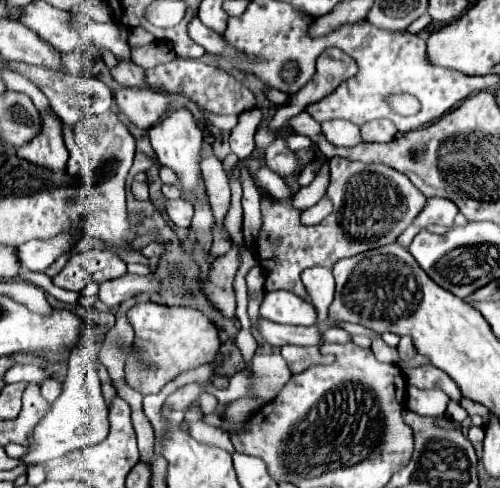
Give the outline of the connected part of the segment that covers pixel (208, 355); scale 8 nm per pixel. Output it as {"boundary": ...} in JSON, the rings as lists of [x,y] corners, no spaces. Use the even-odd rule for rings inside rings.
{"boundary":[[[141,302],[135,304],[127,312],[127,316],[135,330],[135,344],[141,346],[143,350],[143,358],[157,364],[155,372],[149,372],[143,366],[135,366],[131,362],[127,364],[125,368],[127,382],[141,394],[157,394],[177,374],[193,370],[201,364],[209,364],[221,346],[217,328],[201,312],[193,308],[183,308],[183,306],[169,308],[169,306],[159,306],[155,302]],[[175,332],[181,332],[181,350],[179,346],[175,346]]]}

